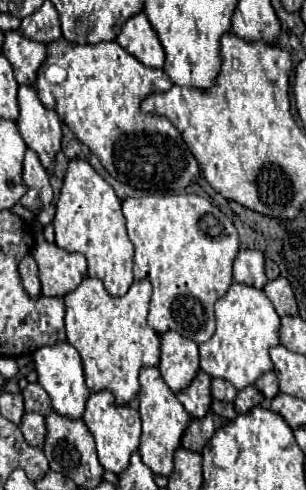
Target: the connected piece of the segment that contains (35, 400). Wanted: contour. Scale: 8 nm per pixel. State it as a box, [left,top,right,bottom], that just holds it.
[22,382,52,416]

